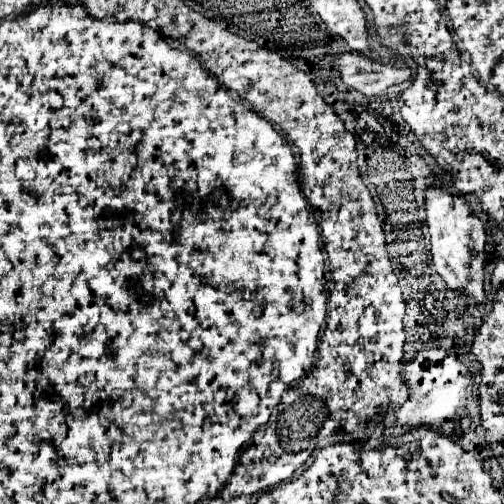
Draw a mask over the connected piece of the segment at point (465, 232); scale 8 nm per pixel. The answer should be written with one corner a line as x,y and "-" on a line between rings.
429,187
425,191
425,223
431,235
431,253
437,273
443,277
449,289
463,291
475,303
483,303
483,279
485,279
485,227
483,221
473,215
465,197
447,189

